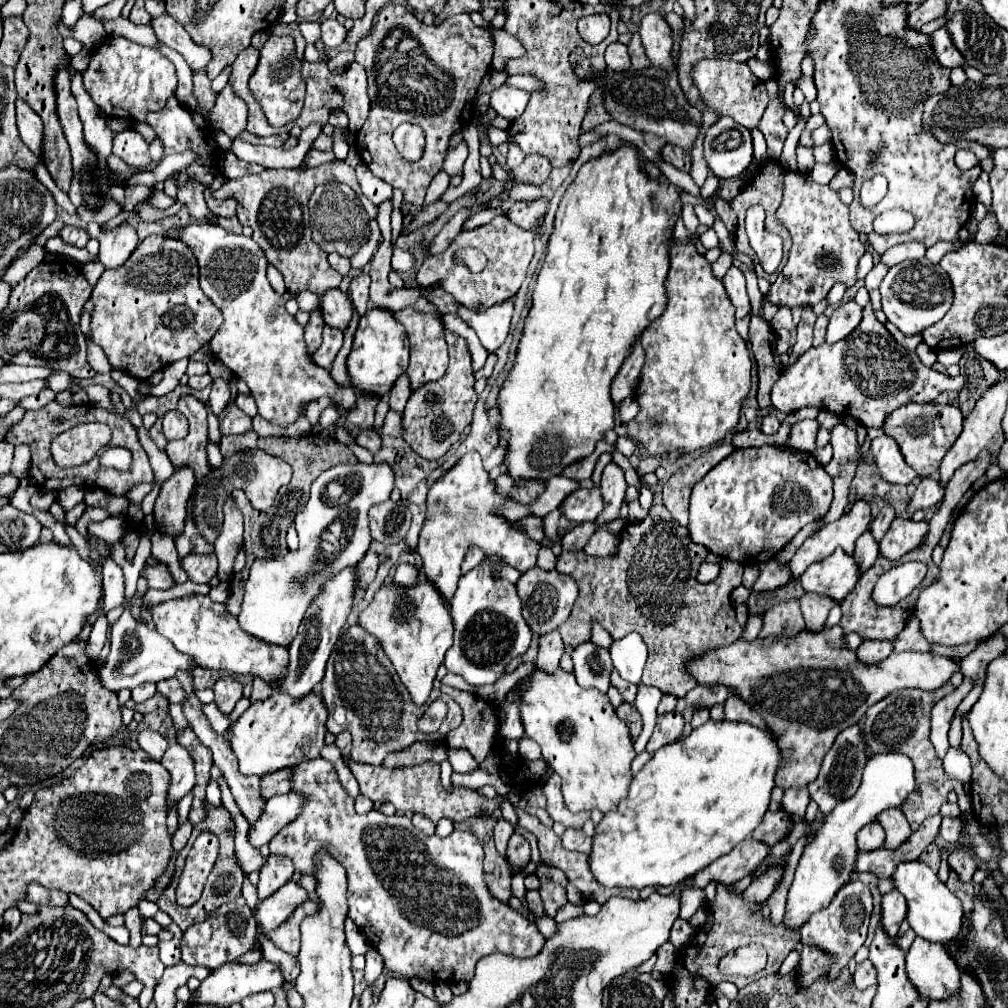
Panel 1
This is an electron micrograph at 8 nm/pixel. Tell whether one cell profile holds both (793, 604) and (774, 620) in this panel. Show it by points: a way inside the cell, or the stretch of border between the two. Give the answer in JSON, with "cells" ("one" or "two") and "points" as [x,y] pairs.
{"cells":"one","points":[[780,620]]}

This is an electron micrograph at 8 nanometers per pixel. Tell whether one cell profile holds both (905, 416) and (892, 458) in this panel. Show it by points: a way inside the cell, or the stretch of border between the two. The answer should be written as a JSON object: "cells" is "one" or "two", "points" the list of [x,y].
{"cells":"two","points":[[884,434],[888,434],[892,436],[892,439],[896,440],[907,464],[910,464],[911,468],[915,469],[918,475]]}

